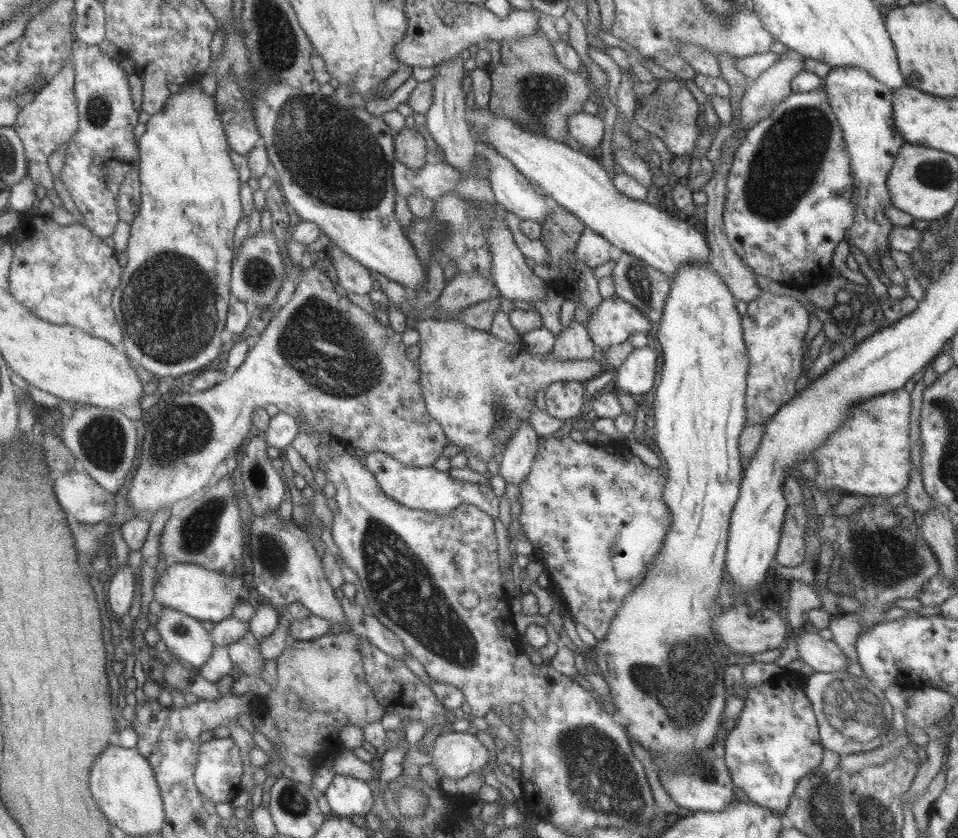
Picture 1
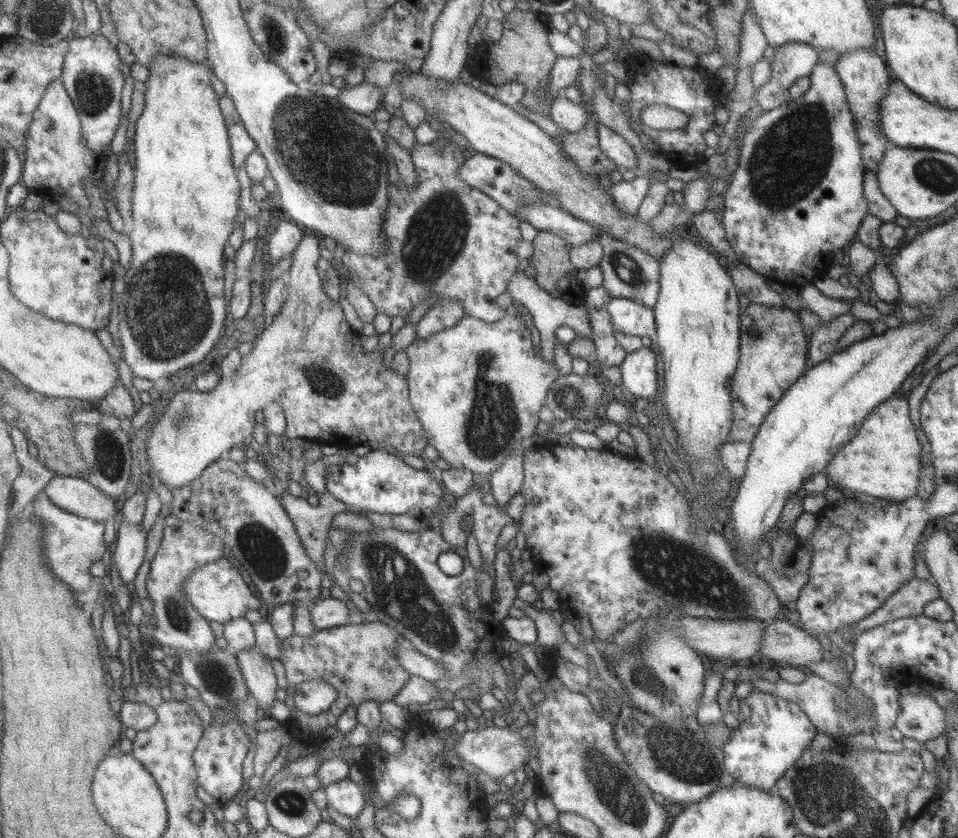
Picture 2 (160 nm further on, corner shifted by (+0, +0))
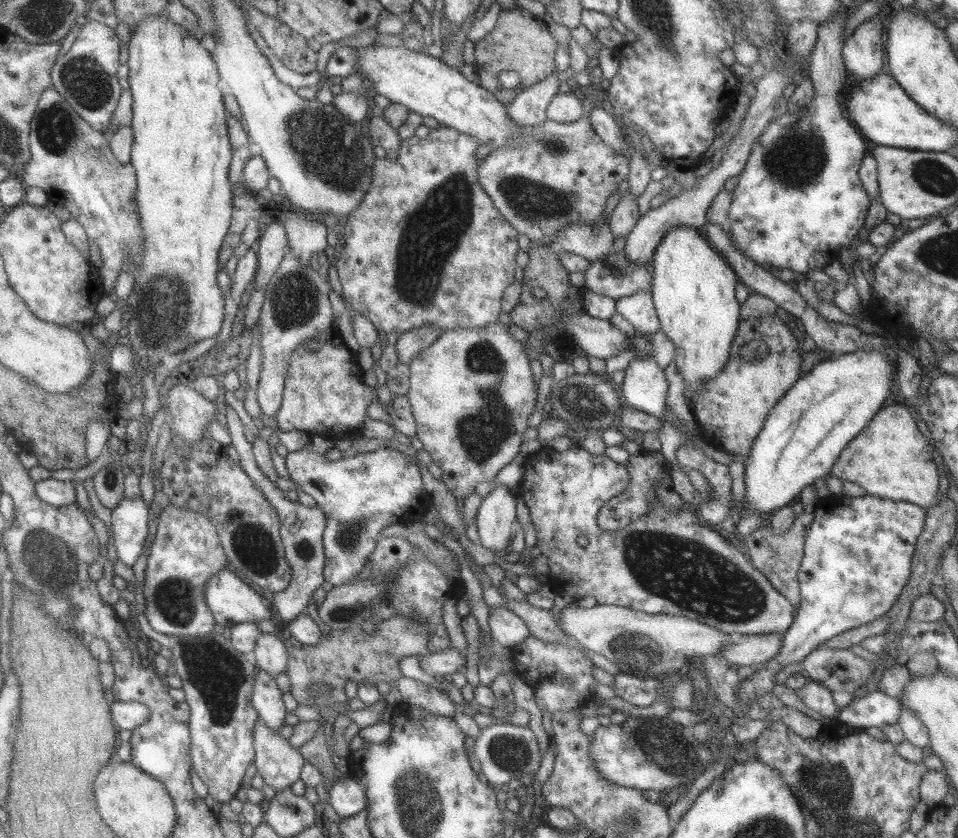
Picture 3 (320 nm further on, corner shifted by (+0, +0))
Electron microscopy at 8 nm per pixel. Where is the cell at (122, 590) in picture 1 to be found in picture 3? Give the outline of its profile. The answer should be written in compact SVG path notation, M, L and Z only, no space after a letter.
M123 497L110 510L111 557L131 569L141 553L149 525L147 506L141 497Z

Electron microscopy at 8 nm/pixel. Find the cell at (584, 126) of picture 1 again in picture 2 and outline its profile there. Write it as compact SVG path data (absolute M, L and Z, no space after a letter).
M563 95L551 101L549 119L553 121L553 125L562 130L562 133L576 133L583 129L583 126L587 126L589 120L582 105L573 104Z

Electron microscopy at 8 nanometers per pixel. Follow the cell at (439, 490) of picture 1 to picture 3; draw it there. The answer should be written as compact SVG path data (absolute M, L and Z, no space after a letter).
M309 435L308 445L288 451L285 468L295 488L309 494L315 500L316 507L324 514L322 547L325 556L323 579L335 586L352 583L357 578L365 562L376 547L381 530L391 524L410 524L423 518L430 502L430 494L421 486L421 477L417 465L409 456L401 455L388 446L372 452L356 453L339 460L329 460L326 451L336 445L327 435Z

